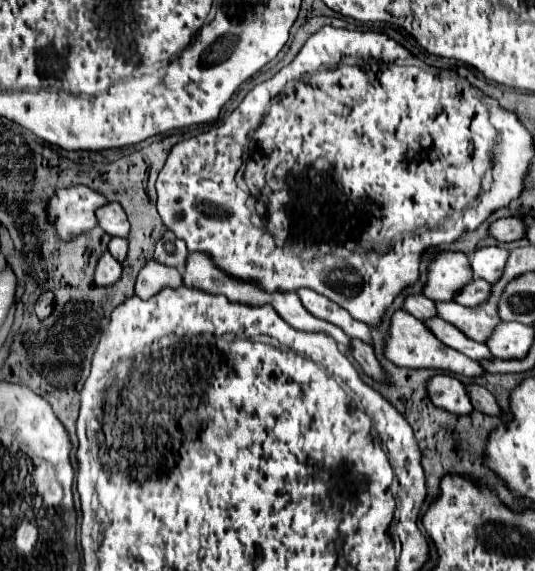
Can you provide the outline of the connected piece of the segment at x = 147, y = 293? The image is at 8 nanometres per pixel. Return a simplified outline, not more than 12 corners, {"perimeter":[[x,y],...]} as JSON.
{"perimeter":[[149,261],[137,277],[135,295],[149,299],[165,287],[183,285],[175,267]]}

